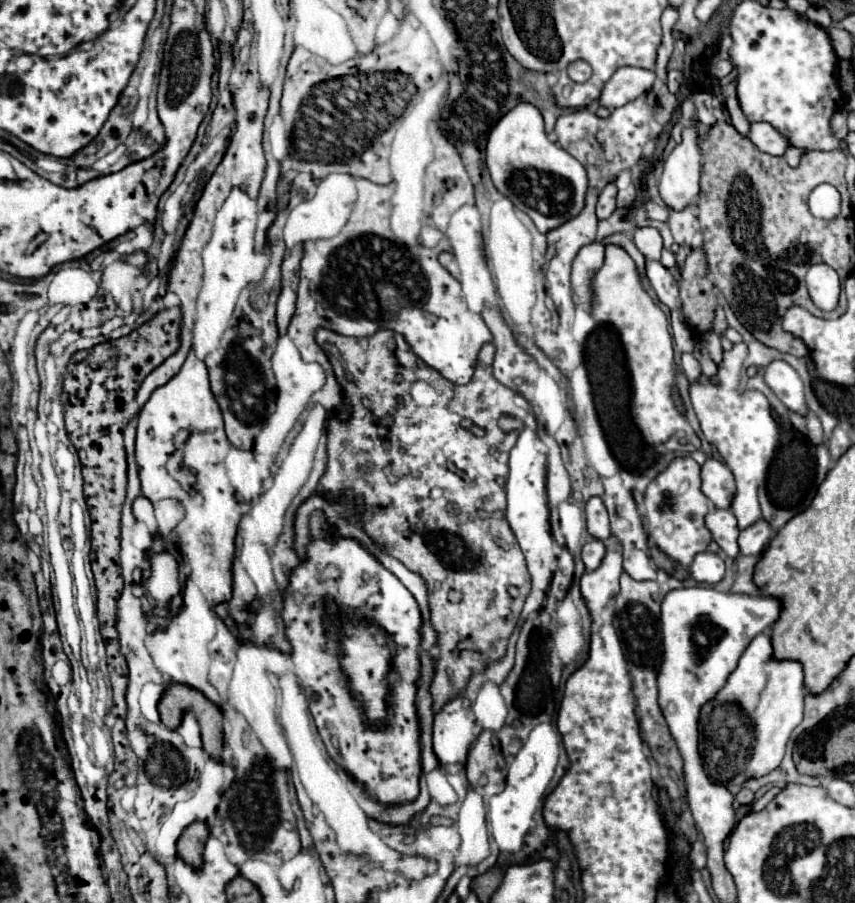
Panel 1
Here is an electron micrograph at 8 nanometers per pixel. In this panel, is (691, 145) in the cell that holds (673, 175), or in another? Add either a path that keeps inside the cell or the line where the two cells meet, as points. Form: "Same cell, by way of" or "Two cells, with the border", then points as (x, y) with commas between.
Same cell, by way of (683, 159)

